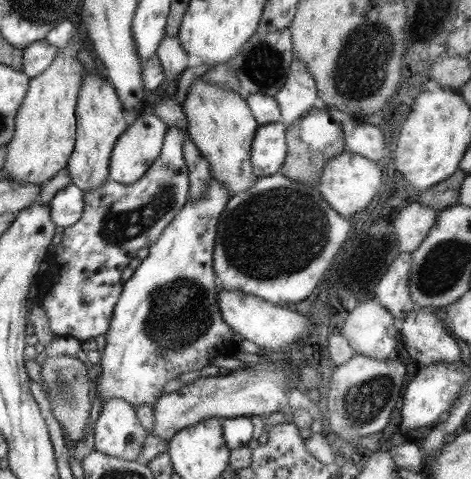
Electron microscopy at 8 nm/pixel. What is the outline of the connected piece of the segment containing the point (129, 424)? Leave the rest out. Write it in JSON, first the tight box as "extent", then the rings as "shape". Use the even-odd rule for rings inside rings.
{"extent":[93,398,148,461],"shape":[[[111,398],[100,409],[94,422],[93,448],[100,453],[124,461],[138,461],[148,433],[140,425],[132,409],[124,400]]]}

